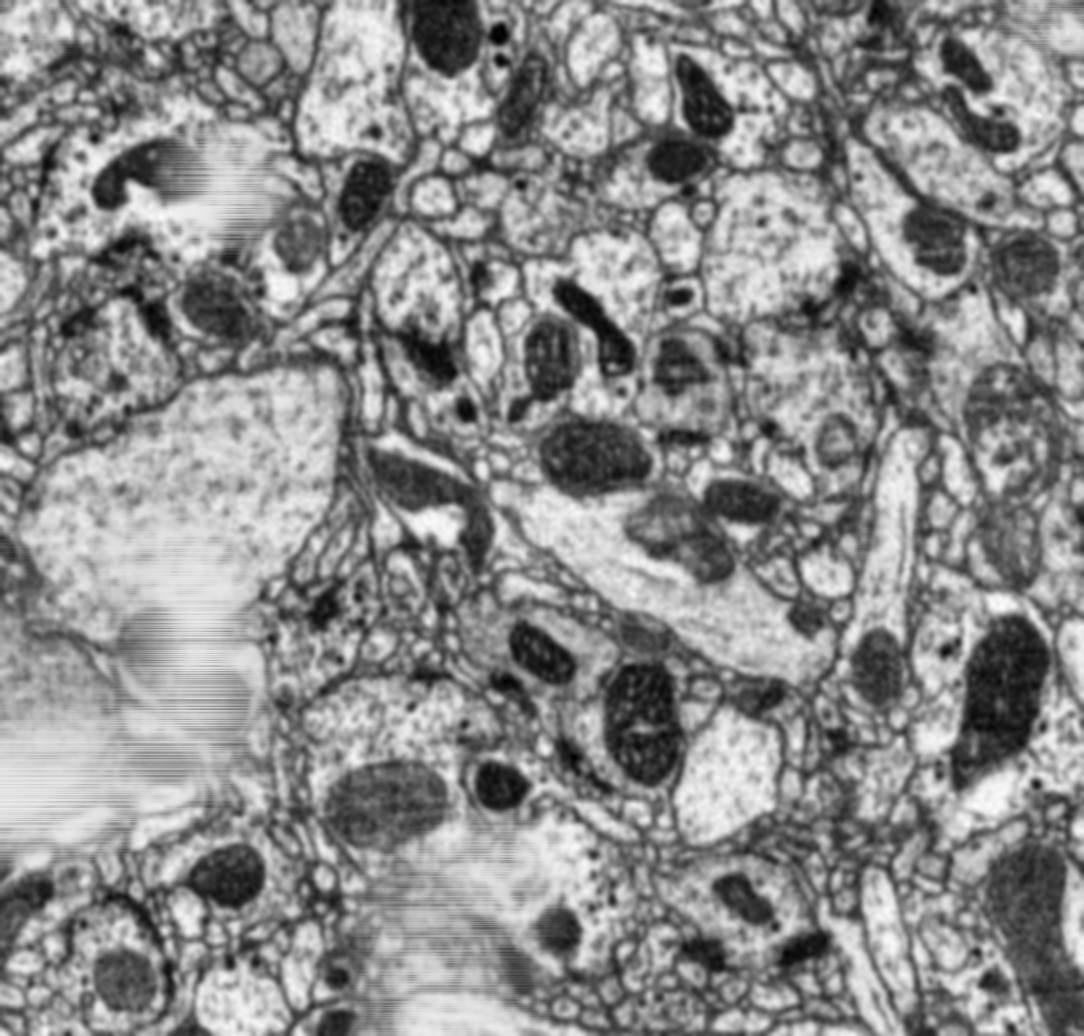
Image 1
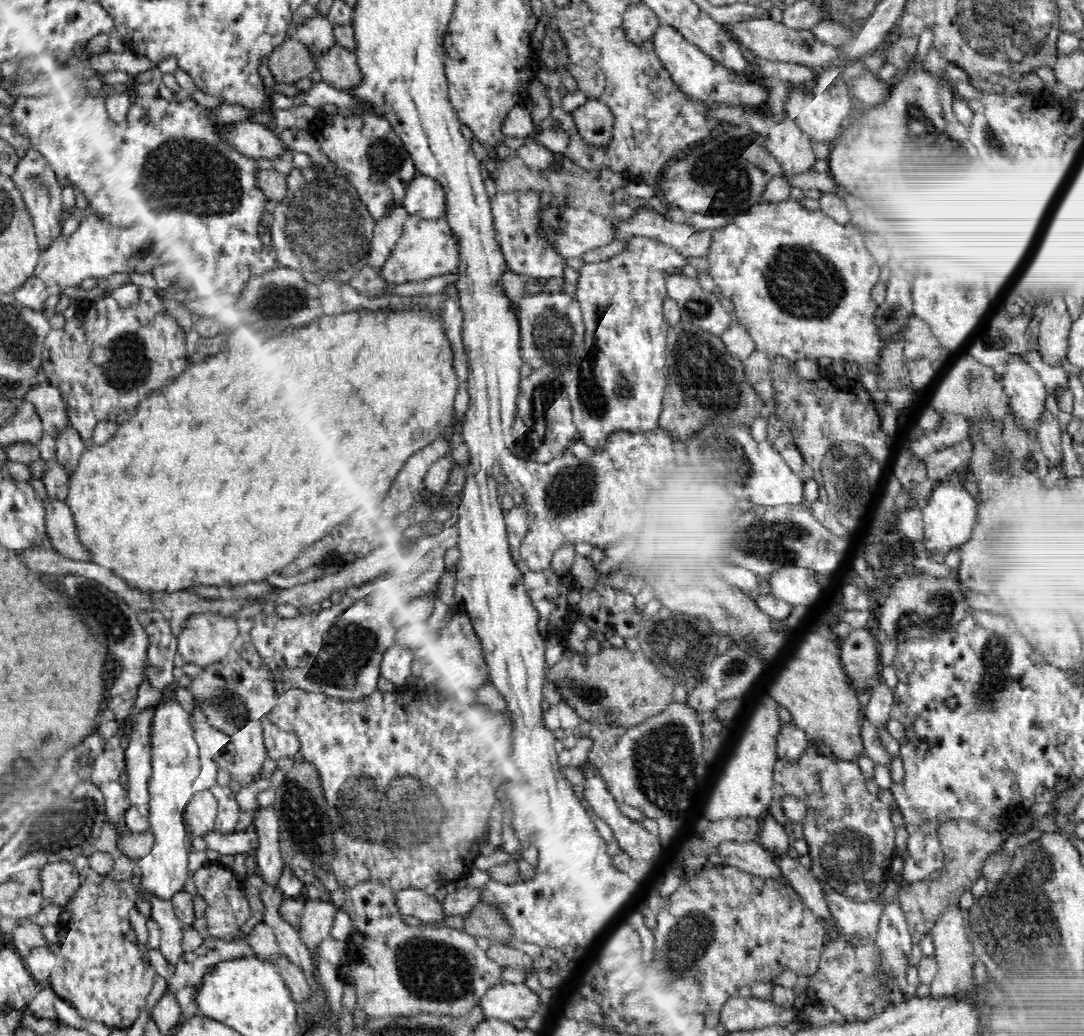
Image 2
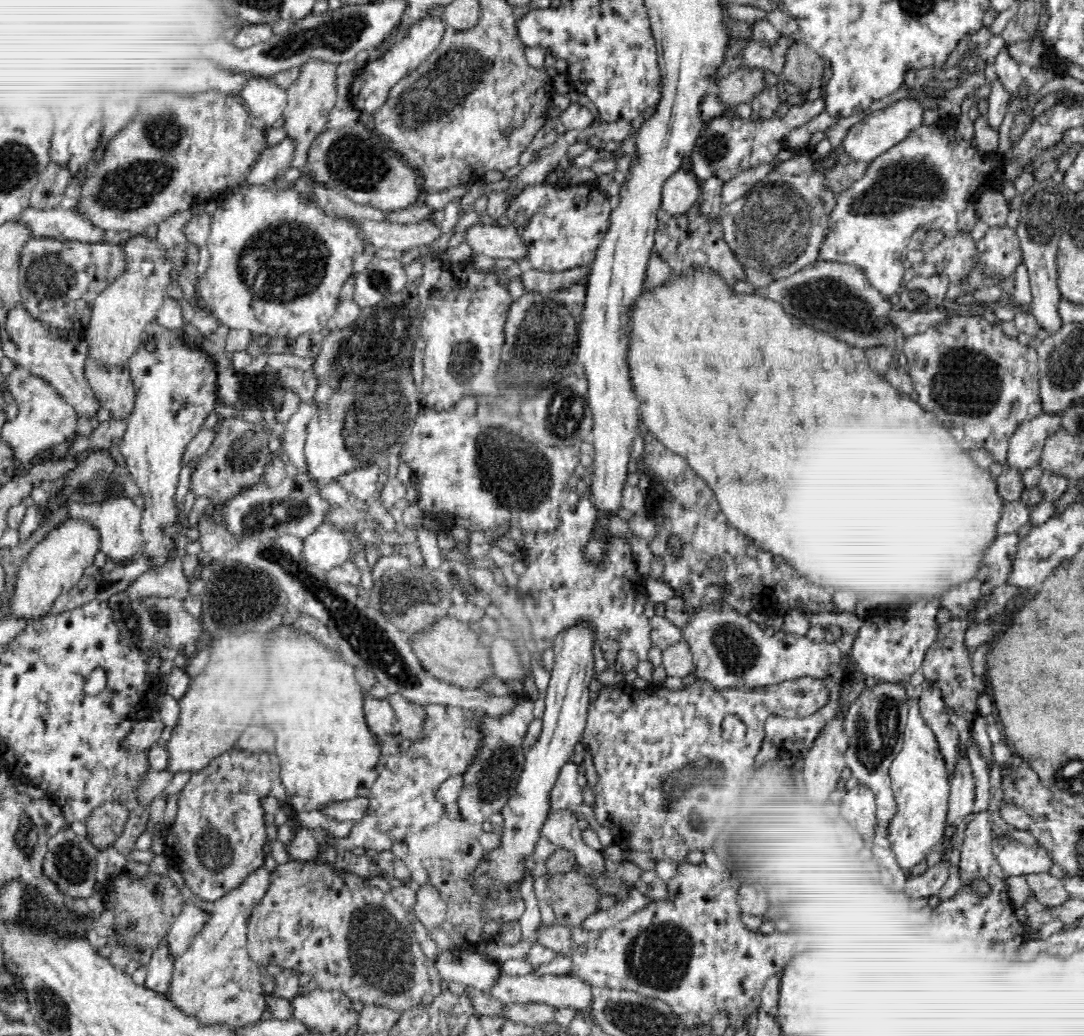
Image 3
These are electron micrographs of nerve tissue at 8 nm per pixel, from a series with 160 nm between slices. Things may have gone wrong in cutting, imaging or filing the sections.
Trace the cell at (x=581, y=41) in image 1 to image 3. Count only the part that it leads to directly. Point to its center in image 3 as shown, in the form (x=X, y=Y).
(x=462, y=14)

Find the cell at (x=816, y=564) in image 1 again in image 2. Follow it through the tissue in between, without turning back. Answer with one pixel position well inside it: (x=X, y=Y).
(x=799, y=587)

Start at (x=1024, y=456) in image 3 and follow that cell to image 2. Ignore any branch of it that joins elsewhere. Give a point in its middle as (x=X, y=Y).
(x=47, y=399)

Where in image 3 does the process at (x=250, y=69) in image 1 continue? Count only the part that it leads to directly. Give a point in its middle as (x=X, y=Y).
(x=804, y=67)

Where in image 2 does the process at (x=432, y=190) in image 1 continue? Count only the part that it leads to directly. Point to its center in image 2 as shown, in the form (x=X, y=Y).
(x=424, y=199)

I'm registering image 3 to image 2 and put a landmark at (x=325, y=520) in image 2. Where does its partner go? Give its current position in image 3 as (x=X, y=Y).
(x=769, y=535)

